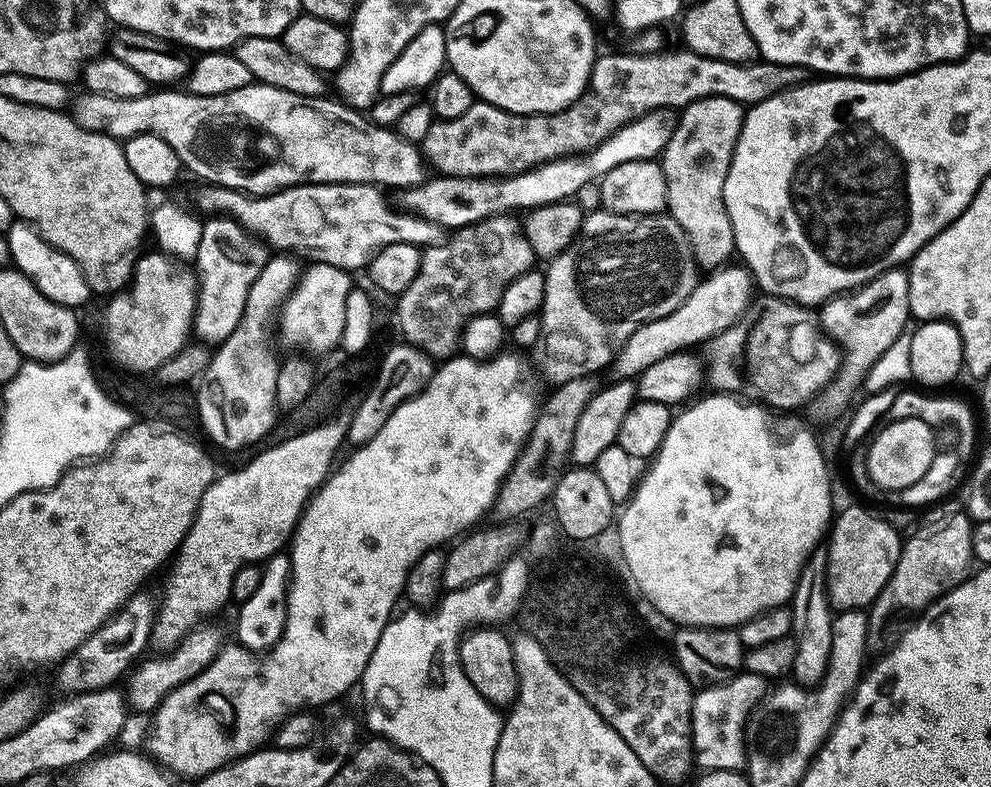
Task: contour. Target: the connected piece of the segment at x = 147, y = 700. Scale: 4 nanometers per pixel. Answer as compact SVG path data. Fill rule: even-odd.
M208 622L191 632L172 651L161 655L164 656L161 660L141 659L126 676L126 681L128 680L127 707L131 711L133 708L134 711L145 712L145 714L155 712L156 707L182 682L186 682L198 675L206 666L210 666L210 662L214 662L214 658L220 653L221 647L219 630L212 625L212 622Z

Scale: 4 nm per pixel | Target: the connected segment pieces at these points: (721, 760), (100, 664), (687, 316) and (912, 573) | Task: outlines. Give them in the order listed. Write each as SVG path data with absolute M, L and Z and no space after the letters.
M741 671L724 681L701 687L692 697L692 754L701 769L741 771L746 764L744 725L766 695L765 677Z
M141 590L136 595L129 598L120 608L111 616L105 624L100 627L82 646L78 646L76 652L72 652L65 660L60 661L56 680L60 683L60 688L64 694L79 694L81 692L99 692L101 688L113 687L116 679L123 677L145 655L144 647L149 647L152 639L152 621L155 619L154 600L147 596L147 591Z
M725 266L715 269L711 274L697 283L696 288L666 318L658 318L654 322L646 322L630 334L630 338L616 352L616 357L611 360L610 371L612 376L622 380L632 380L640 376L646 366L654 366L654 362L666 358L675 352L683 352L694 348L694 344L706 342L718 333L735 324L745 312L748 311L748 305L753 299L754 281L752 273L743 266Z
M960 510L944 520L941 528L932 528L929 532L920 532L903 541L900 545L898 566L890 574L890 582L882 586L882 594L867 609L868 614L868 650L872 654L883 654L890 647L888 623L899 616L911 617L919 614L939 596L944 596L967 580L974 568L972 554L972 530L974 521L967 511Z

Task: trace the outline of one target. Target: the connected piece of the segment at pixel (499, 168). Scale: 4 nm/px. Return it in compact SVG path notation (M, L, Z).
M687 50L679 51L668 52L665 56L660 52L639 54L640 56L631 56L628 52L616 52L613 56L597 55L592 77L588 80L588 89L561 112L551 112L545 116L523 116L507 112L493 104L474 103L470 110L466 110L466 114L461 114L458 118L432 123L422 145L422 156L442 176L516 176L520 172L537 168L540 164L549 164L552 160L583 156L610 139L619 128L655 108L682 110L687 104L693 104L707 96L730 98L739 104L751 106L766 98L774 98L774 94L785 92L787 88L797 88L810 76L808 69L802 66L775 64L763 58L751 64L735 64L699 56Z

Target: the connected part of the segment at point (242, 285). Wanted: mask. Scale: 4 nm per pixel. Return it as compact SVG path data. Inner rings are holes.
M208 218L203 221L201 241L194 259L196 302L194 336L208 346L218 346L230 334L246 310L246 294L254 286L254 278L270 258L267 247L251 232L231 218Z

